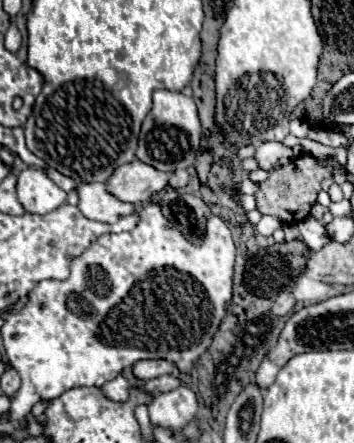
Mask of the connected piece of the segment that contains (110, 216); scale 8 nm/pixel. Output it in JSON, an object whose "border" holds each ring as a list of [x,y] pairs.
{"border":[[[98,182],[80,184],[78,194],[80,194],[78,208],[90,220],[112,224],[118,218],[128,216],[128,214],[134,212],[132,204],[120,202],[116,196],[110,196],[110,192],[106,192],[104,184],[98,184]]]}

